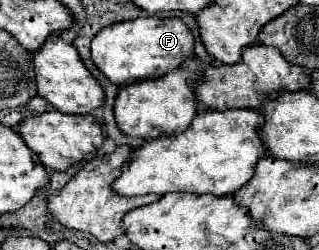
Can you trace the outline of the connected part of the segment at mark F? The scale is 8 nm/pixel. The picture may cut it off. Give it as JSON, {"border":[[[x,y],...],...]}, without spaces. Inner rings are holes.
{"border":[[[139,17],[115,23],[95,37],[91,43],[91,57],[95,65],[115,83],[129,85],[143,79],[157,79],[177,69],[187,57],[193,55],[195,39],[189,27],[177,17]]]}

